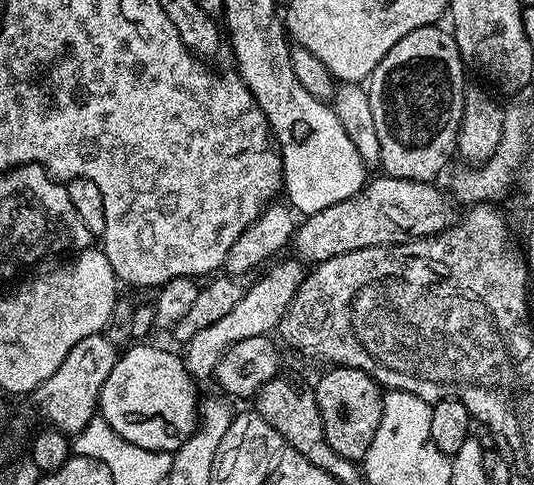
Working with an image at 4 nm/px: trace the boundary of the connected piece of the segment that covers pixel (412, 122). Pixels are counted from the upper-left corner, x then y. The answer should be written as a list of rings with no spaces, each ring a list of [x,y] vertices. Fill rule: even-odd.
[[[442,25],[416,29],[388,49],[368,80],[372,116],[380,139],[380,167],[385,174],[421,183],[434,181],[450,158],[455,158],[468,86],[466,71],[462,50]]]

